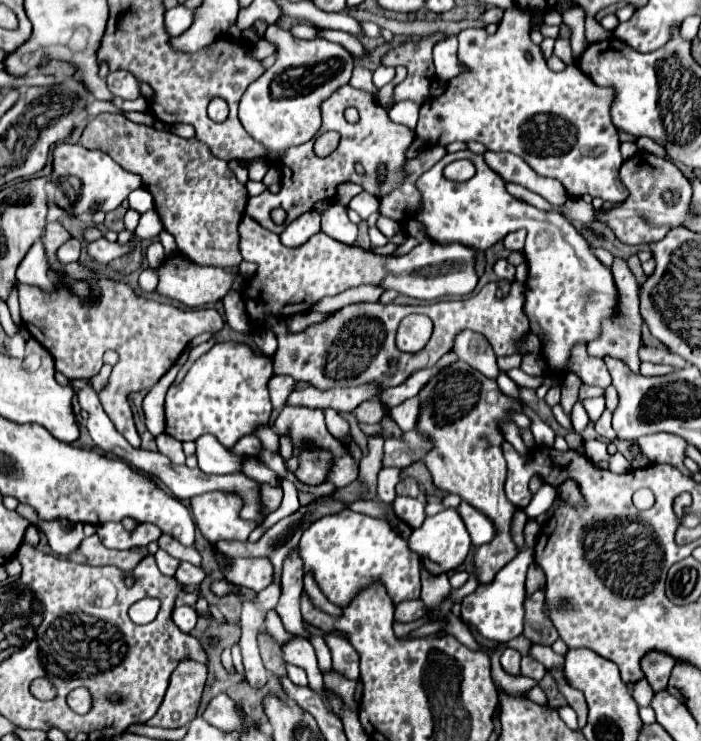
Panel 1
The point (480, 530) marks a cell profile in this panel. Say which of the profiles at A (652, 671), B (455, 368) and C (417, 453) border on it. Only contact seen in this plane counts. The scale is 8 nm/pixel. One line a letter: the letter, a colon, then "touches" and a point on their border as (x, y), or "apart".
A: apart
B: touches (488, 518)
C: apart

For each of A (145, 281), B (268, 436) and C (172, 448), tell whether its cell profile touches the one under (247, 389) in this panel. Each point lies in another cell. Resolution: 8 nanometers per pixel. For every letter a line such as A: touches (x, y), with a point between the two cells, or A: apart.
A: apart
B: touches (258, 426)
C: touches (173, 437)

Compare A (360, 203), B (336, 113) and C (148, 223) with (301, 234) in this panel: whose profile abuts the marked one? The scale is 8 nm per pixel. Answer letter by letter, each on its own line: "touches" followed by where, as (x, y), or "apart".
A: apart
B: touches (294, 219)
C: apart

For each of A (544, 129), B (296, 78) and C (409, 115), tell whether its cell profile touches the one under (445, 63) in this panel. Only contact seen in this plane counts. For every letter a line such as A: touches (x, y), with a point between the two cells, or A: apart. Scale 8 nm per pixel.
A: touches (457, 59)
B: apart
C: apart

